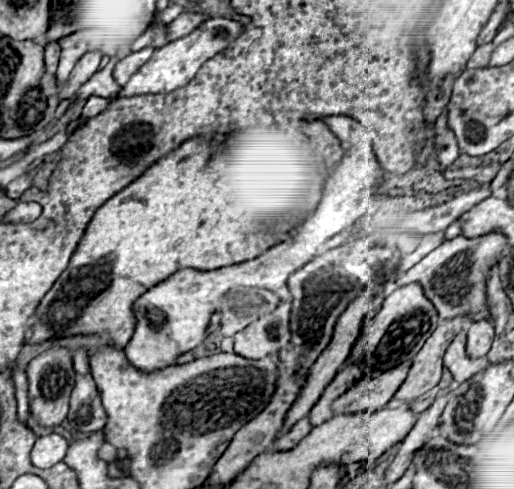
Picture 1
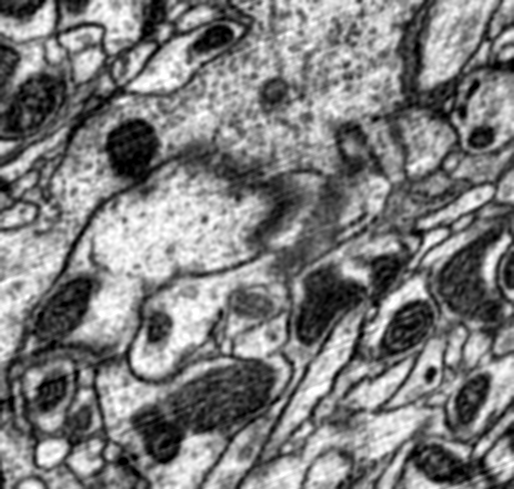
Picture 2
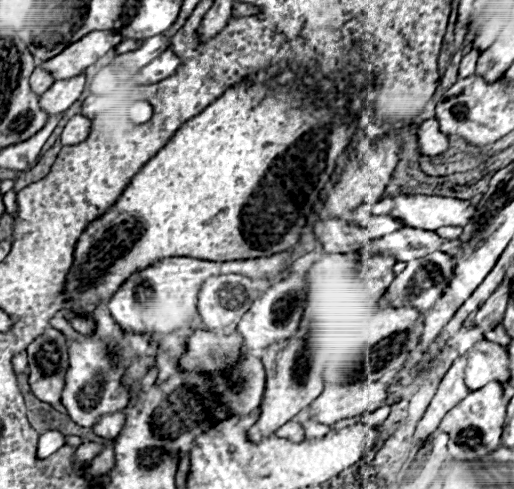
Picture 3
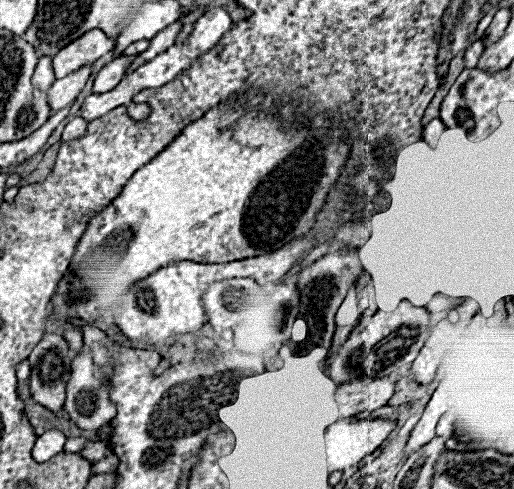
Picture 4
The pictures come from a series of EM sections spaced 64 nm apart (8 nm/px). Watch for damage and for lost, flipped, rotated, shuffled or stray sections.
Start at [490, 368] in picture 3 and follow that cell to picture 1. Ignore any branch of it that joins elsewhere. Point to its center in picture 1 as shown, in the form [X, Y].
[456, 360]

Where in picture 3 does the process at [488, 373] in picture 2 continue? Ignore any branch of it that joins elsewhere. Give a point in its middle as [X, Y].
[474, 427]

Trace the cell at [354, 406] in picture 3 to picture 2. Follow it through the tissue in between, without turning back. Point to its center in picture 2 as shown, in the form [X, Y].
[371, 395]

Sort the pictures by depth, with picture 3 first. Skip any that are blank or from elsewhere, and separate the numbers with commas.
3, 4, 1, 2

